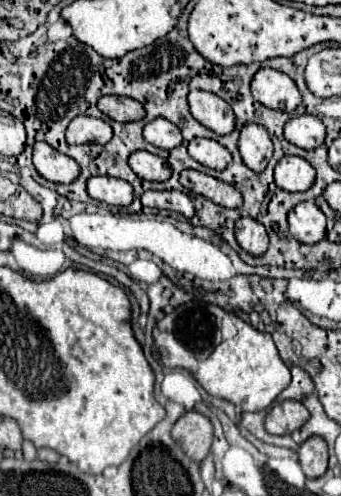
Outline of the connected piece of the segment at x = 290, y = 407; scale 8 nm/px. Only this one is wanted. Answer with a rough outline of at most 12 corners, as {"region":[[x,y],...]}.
{"region":[[284,400],[270,408],[266,430],[292,434],[308,418],[300,400]]}

